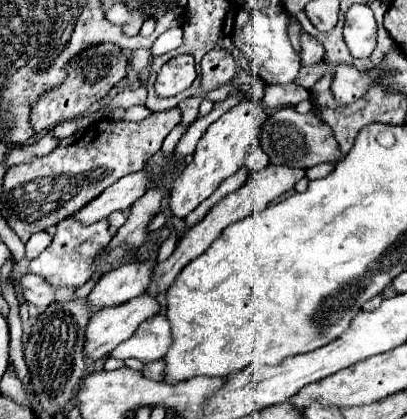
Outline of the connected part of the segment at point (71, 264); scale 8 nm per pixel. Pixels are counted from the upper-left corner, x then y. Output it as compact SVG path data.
M65 219L57 225L53 243L39 257L29 261L29 273L43 277L55 289L79 289L91 279L93 259L109 245L111 239L113 239L113 235L109 233L107 219L103 219L95 225L89 225L89 227L83 227L81 223Z

